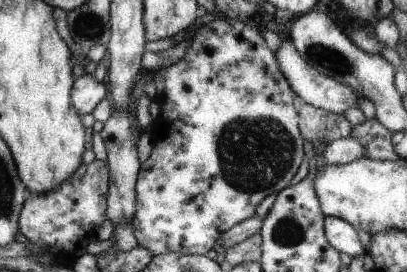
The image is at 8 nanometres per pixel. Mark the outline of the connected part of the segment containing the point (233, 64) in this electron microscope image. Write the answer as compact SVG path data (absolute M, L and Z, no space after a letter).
M210 17L203 21L196 34L192 36L189 47L184 56L176 63L168 67L158 68L153 76L153 82L157 88L155 100L159 104L160 113L153 121L150 130L152 150L150 158L141 163L137 172L137 183L135 184L135 215L131 224L135 230L135 236L139 247L147 248L153 255L164 253L182 253L190 255L206 255L209 250L216 247L217 238L226 230L236 226L238 223L252 218L258 205L269 194L278 194L290 185L298 166L304 160L304 140L298 130L298 112L294 108L294 91L281 71L277 56L270 50L263 34L256 28L254 22L242 22L241 20Z

